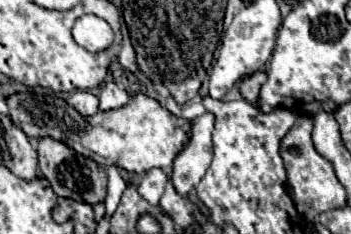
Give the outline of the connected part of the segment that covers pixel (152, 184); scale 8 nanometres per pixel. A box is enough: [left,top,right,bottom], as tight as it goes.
[137,168,167,204]

